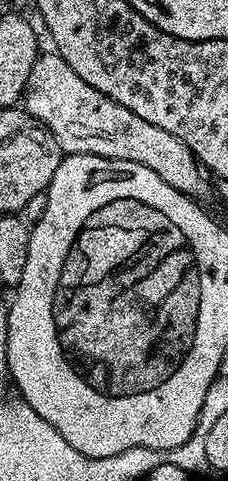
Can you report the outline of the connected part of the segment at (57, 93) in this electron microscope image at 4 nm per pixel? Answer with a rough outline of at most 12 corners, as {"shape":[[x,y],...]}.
{"shape":[[58,53],[24,109],[62,151],[144,164],[202,200],[211,179],[172,132],[96,92]]}

